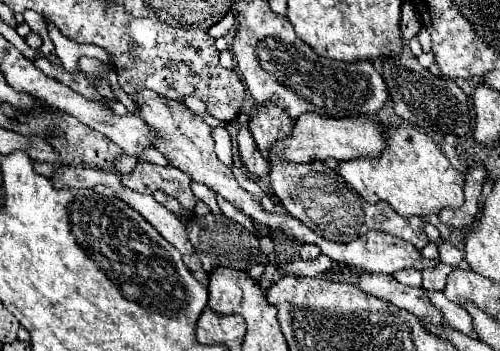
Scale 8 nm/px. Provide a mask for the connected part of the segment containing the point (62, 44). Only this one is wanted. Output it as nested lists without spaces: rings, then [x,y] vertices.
[[[47,20],[47,28],[49,28],[49,38],[55,44],[55,54],[61,58],[61,64],[67,72],[79,72],[77,62],[79,62],[81,56],[91,56],[91,58],[109,62],[109,56],[105,54],[103,48],[97,48],[97,46],[91,46],[91,44],[79,44],[79,42],[65,38],[55,28],[55,22],[51,22],[51,20]]]

